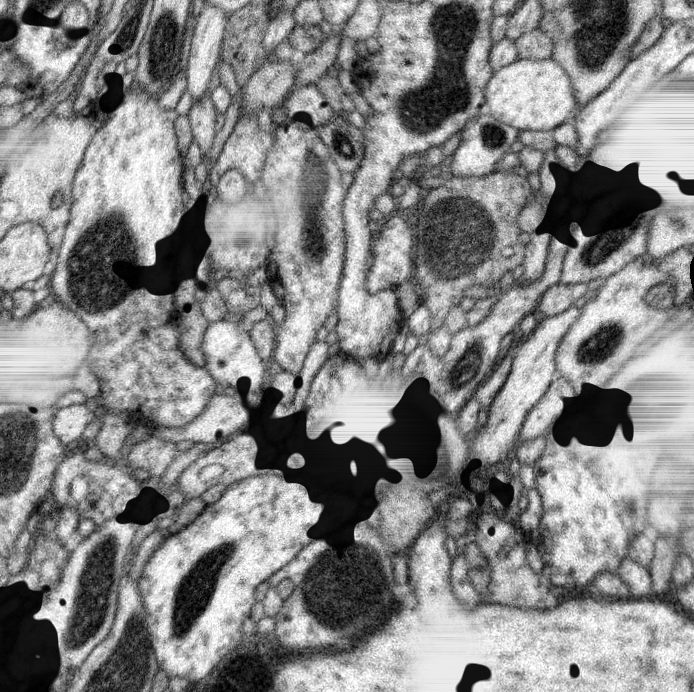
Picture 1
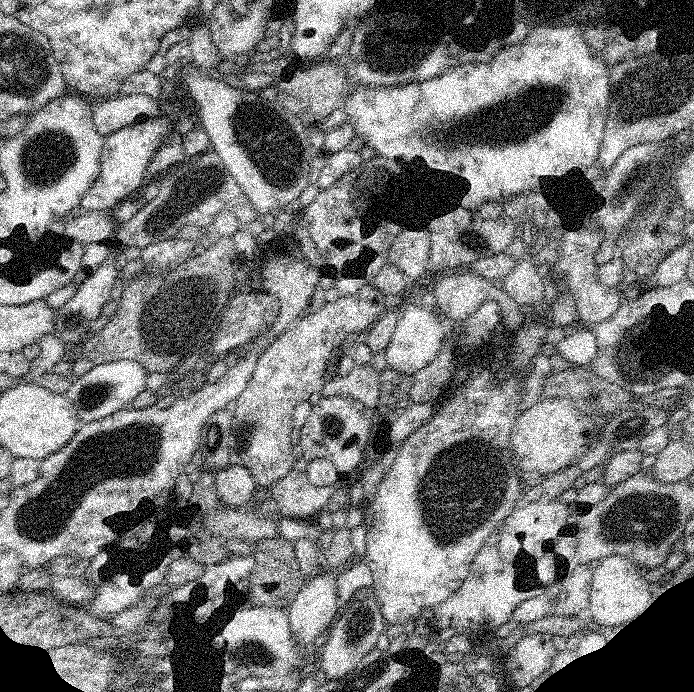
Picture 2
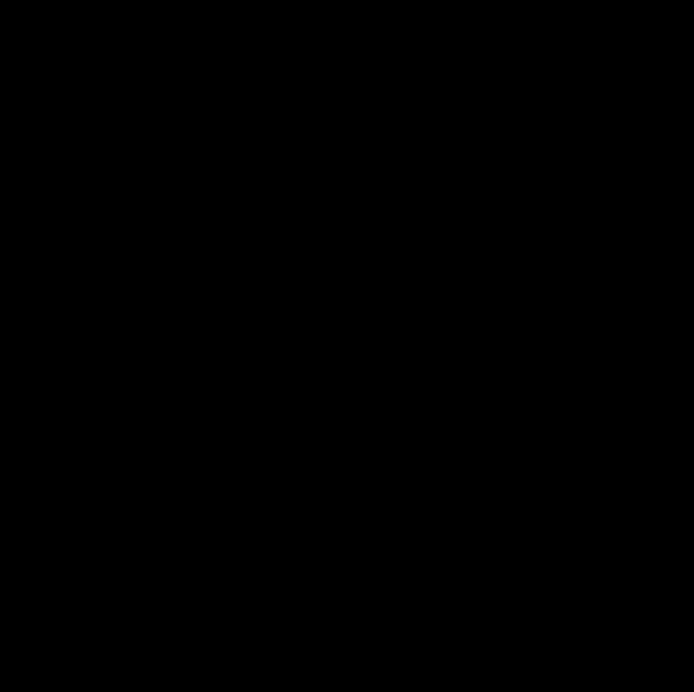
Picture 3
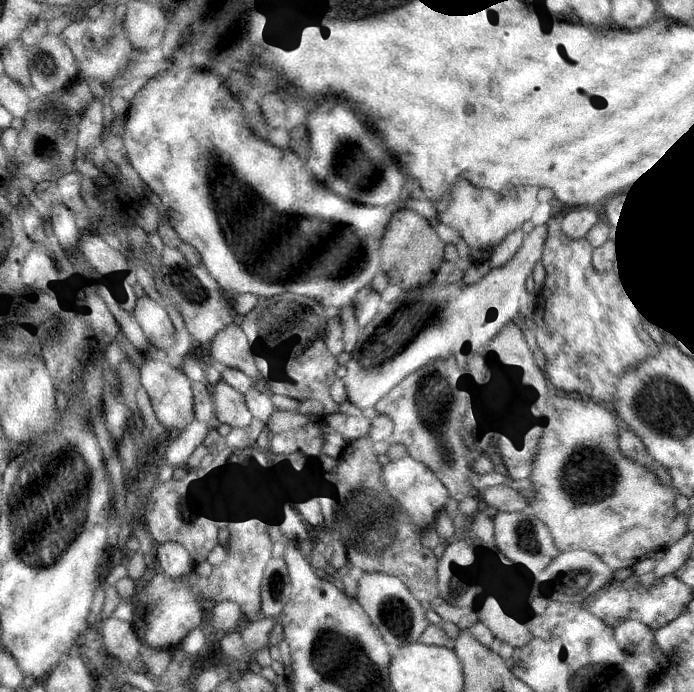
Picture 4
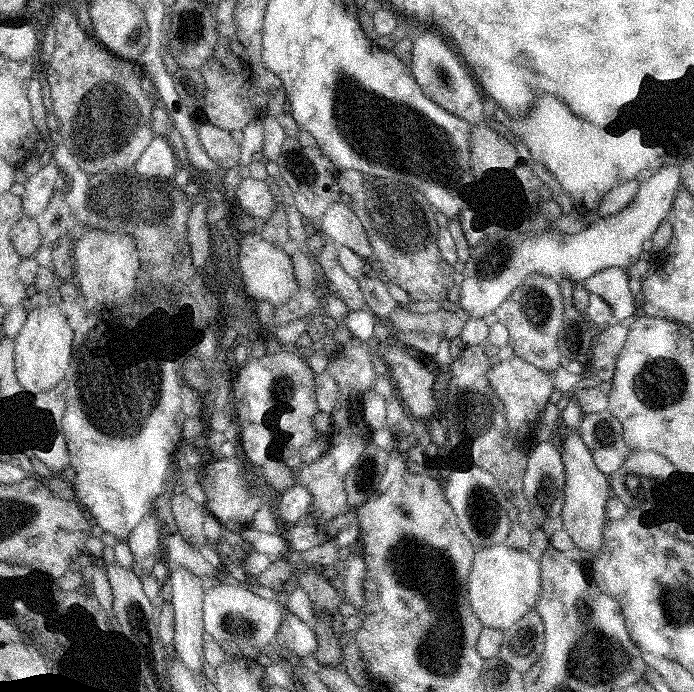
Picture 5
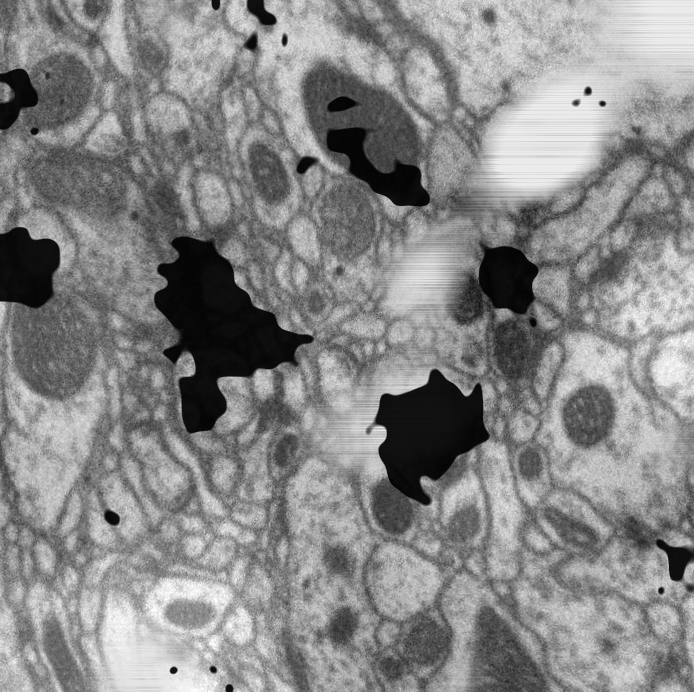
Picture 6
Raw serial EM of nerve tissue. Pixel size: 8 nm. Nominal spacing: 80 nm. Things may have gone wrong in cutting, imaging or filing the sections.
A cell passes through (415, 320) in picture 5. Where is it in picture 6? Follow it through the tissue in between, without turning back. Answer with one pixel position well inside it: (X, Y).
(366, 326)

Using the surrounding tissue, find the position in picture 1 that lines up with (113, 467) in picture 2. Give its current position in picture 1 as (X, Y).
(424, 91)

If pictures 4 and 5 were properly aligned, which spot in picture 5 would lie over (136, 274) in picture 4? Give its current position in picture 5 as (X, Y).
(252, 157)

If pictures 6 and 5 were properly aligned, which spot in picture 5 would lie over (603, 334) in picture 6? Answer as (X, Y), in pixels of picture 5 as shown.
(661, 319)

